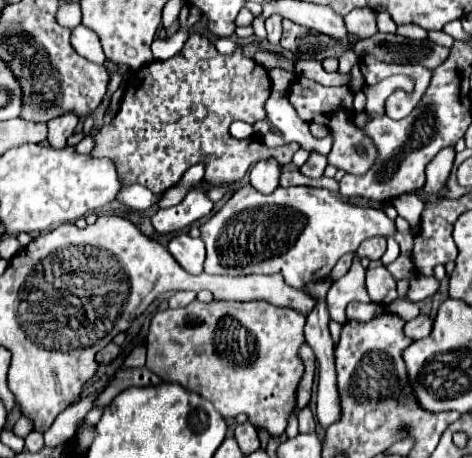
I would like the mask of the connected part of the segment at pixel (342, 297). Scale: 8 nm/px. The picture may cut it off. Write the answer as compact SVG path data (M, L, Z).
M354 258L354 264L350 268L350 272L338 280L332 282L332 288L328 290L328 310L332 320L336 320L338 324L346 322L346 306L350 302L370 302L370 296L366 292L366 284L364 284L364 276L366 270L360 264L360 258Z

